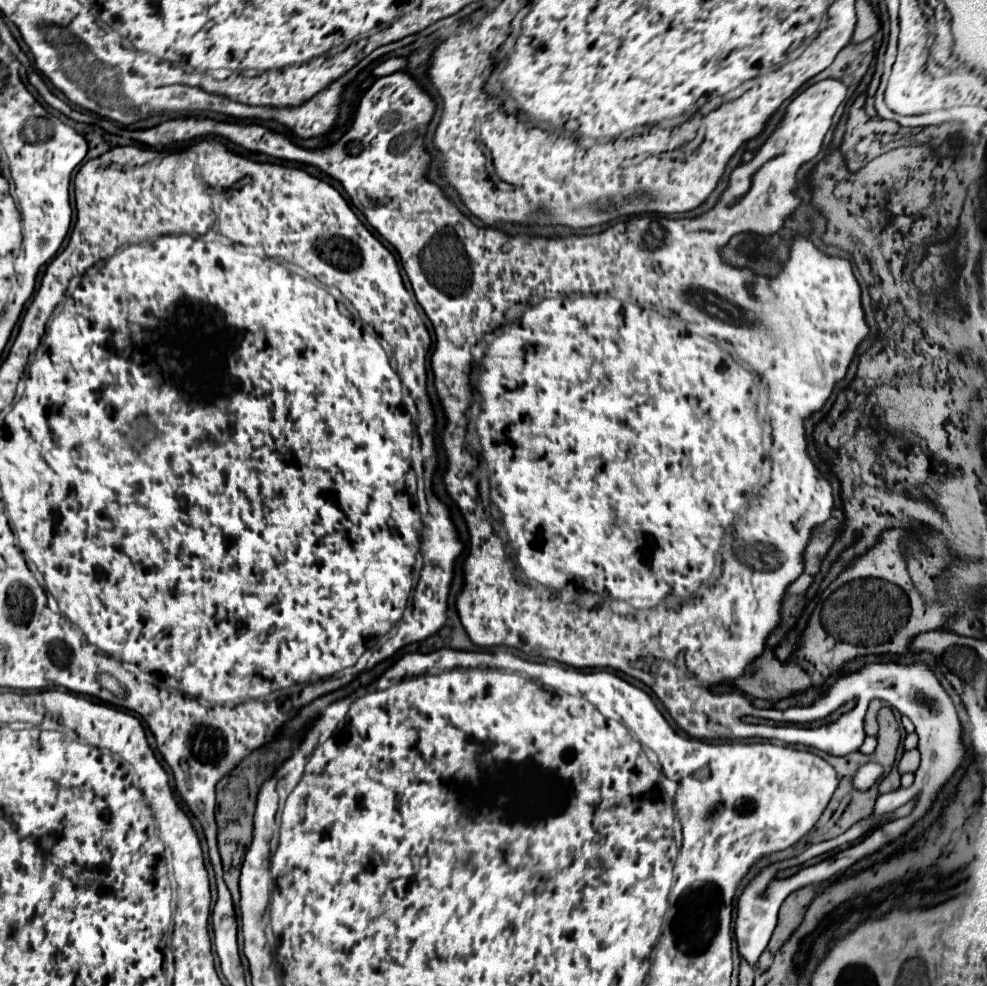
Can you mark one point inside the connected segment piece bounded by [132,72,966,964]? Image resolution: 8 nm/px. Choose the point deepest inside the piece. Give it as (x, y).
(617, 457)

